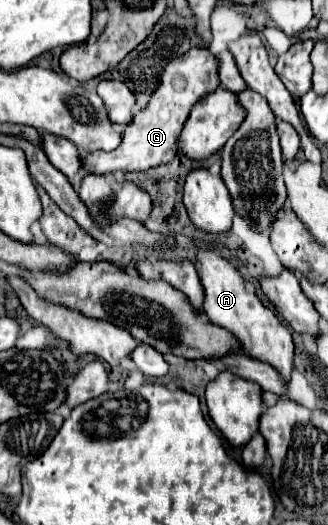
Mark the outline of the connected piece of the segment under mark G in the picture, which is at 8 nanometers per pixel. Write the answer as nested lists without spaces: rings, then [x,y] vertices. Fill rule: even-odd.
[[[190,48],[184,56],[172,60],[160,80],[160,86],[152,94],[148,106],[134,116],[132,124],[124,126],[122,142],[114,152],[88,152],[82,156],[82,168],[88,174],[108,174],[108,172],[140,172],[152,166],[170,162],[178,154],[180,132],[188,120],[190,108],[208,92],[220,86],[218,78],[220,60],[208,48]]]

